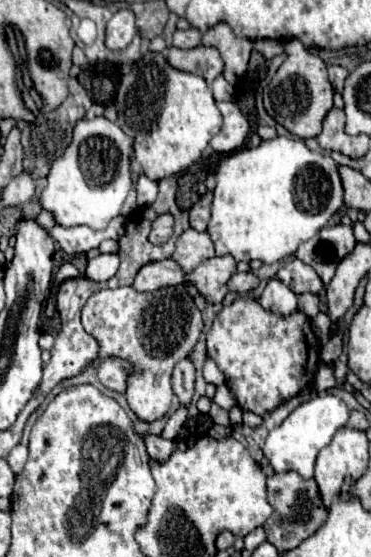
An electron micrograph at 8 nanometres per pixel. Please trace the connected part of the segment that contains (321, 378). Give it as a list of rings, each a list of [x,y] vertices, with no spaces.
[[[320,363],[317,370],[318,371],[314,378],[314,384],[318,392],[338,387],[347,390],[352,394],[355,393],[355,389],[348,382],[341,383],[336,379],[334,370],[328,364]]]

